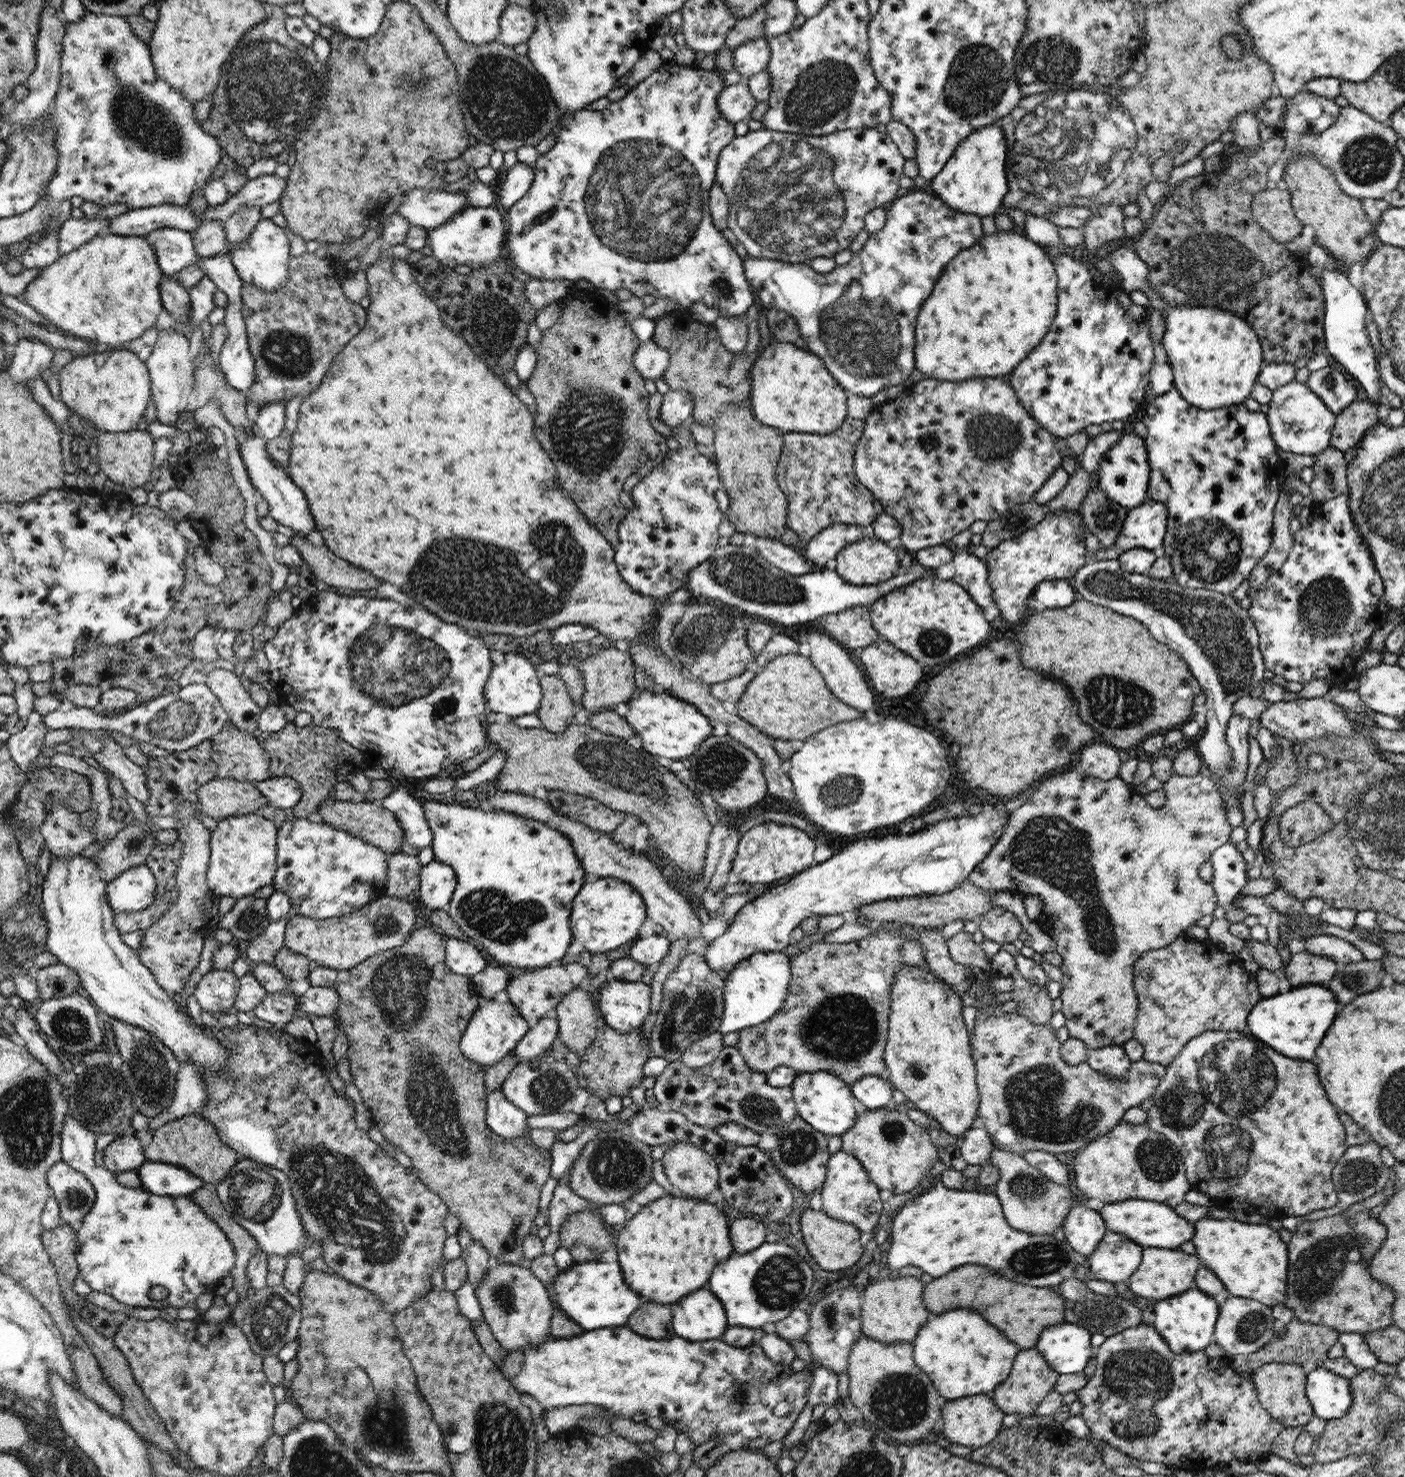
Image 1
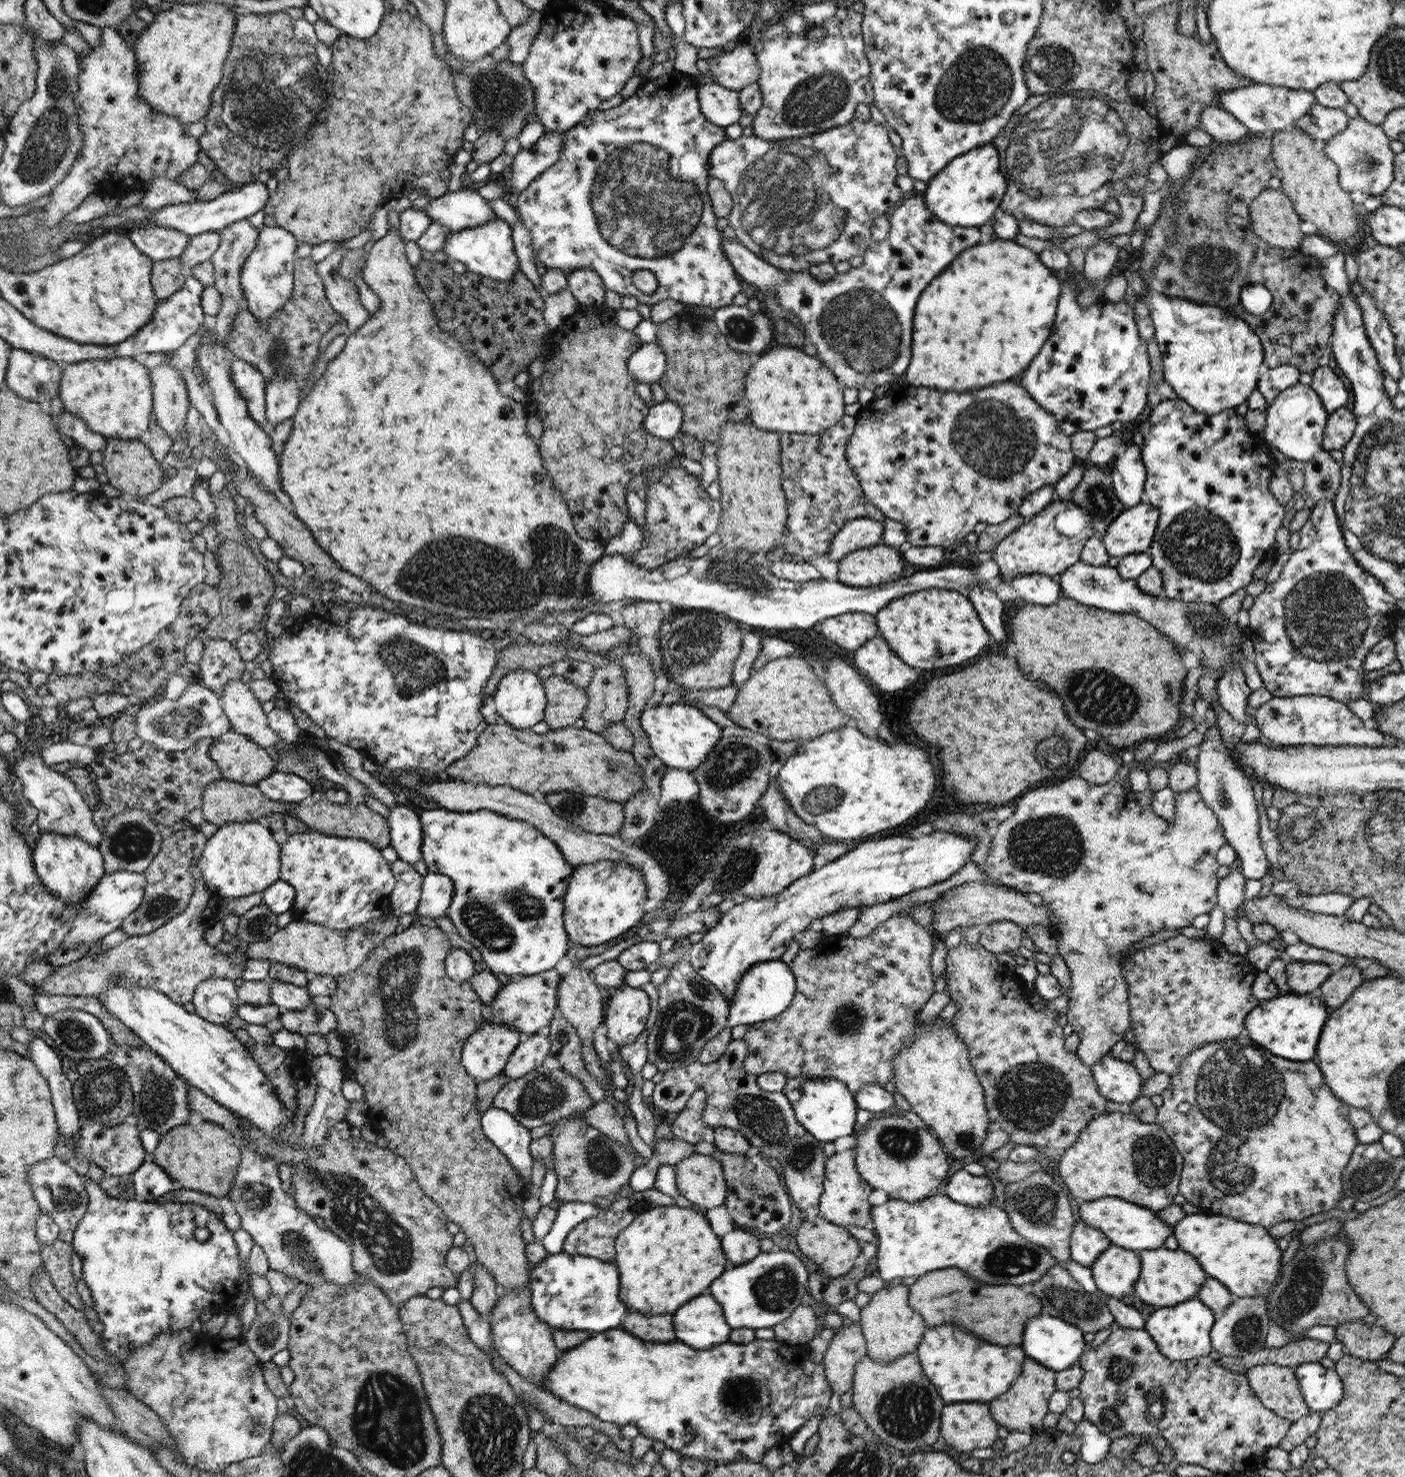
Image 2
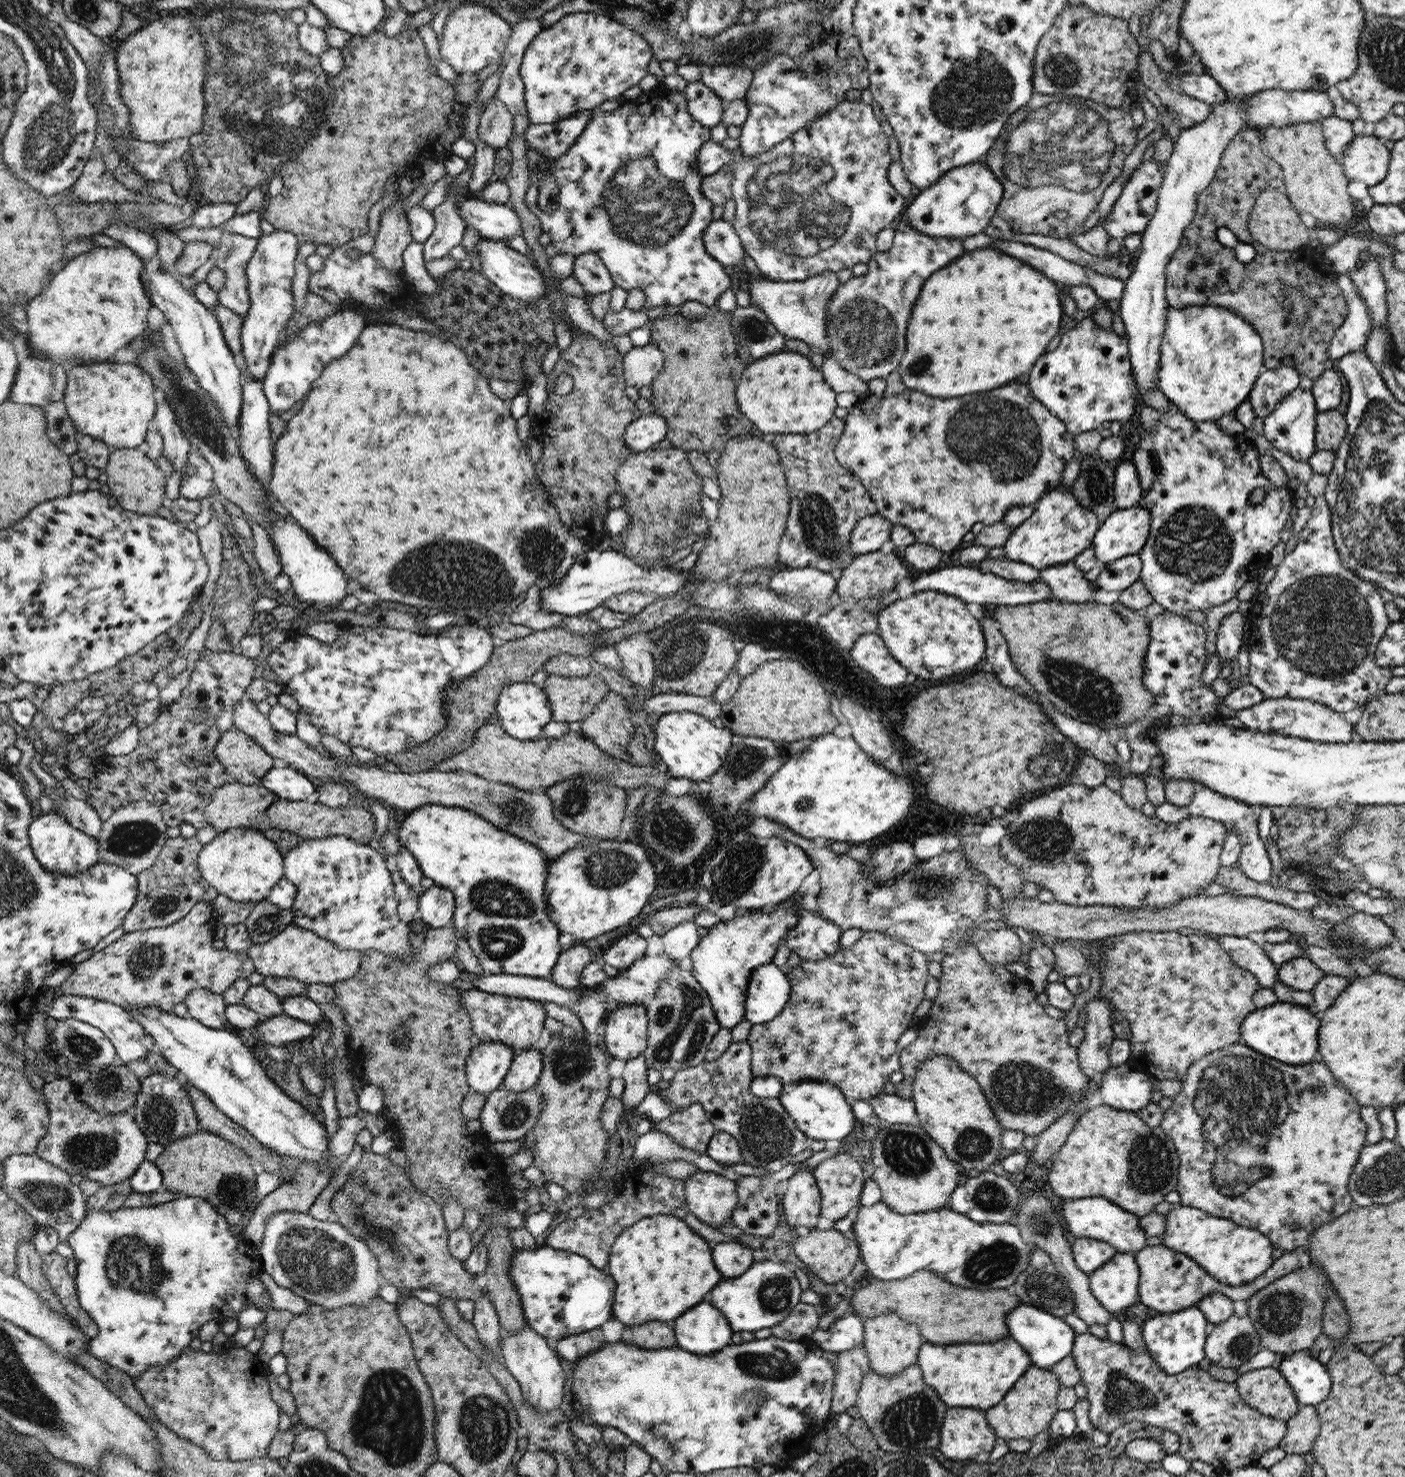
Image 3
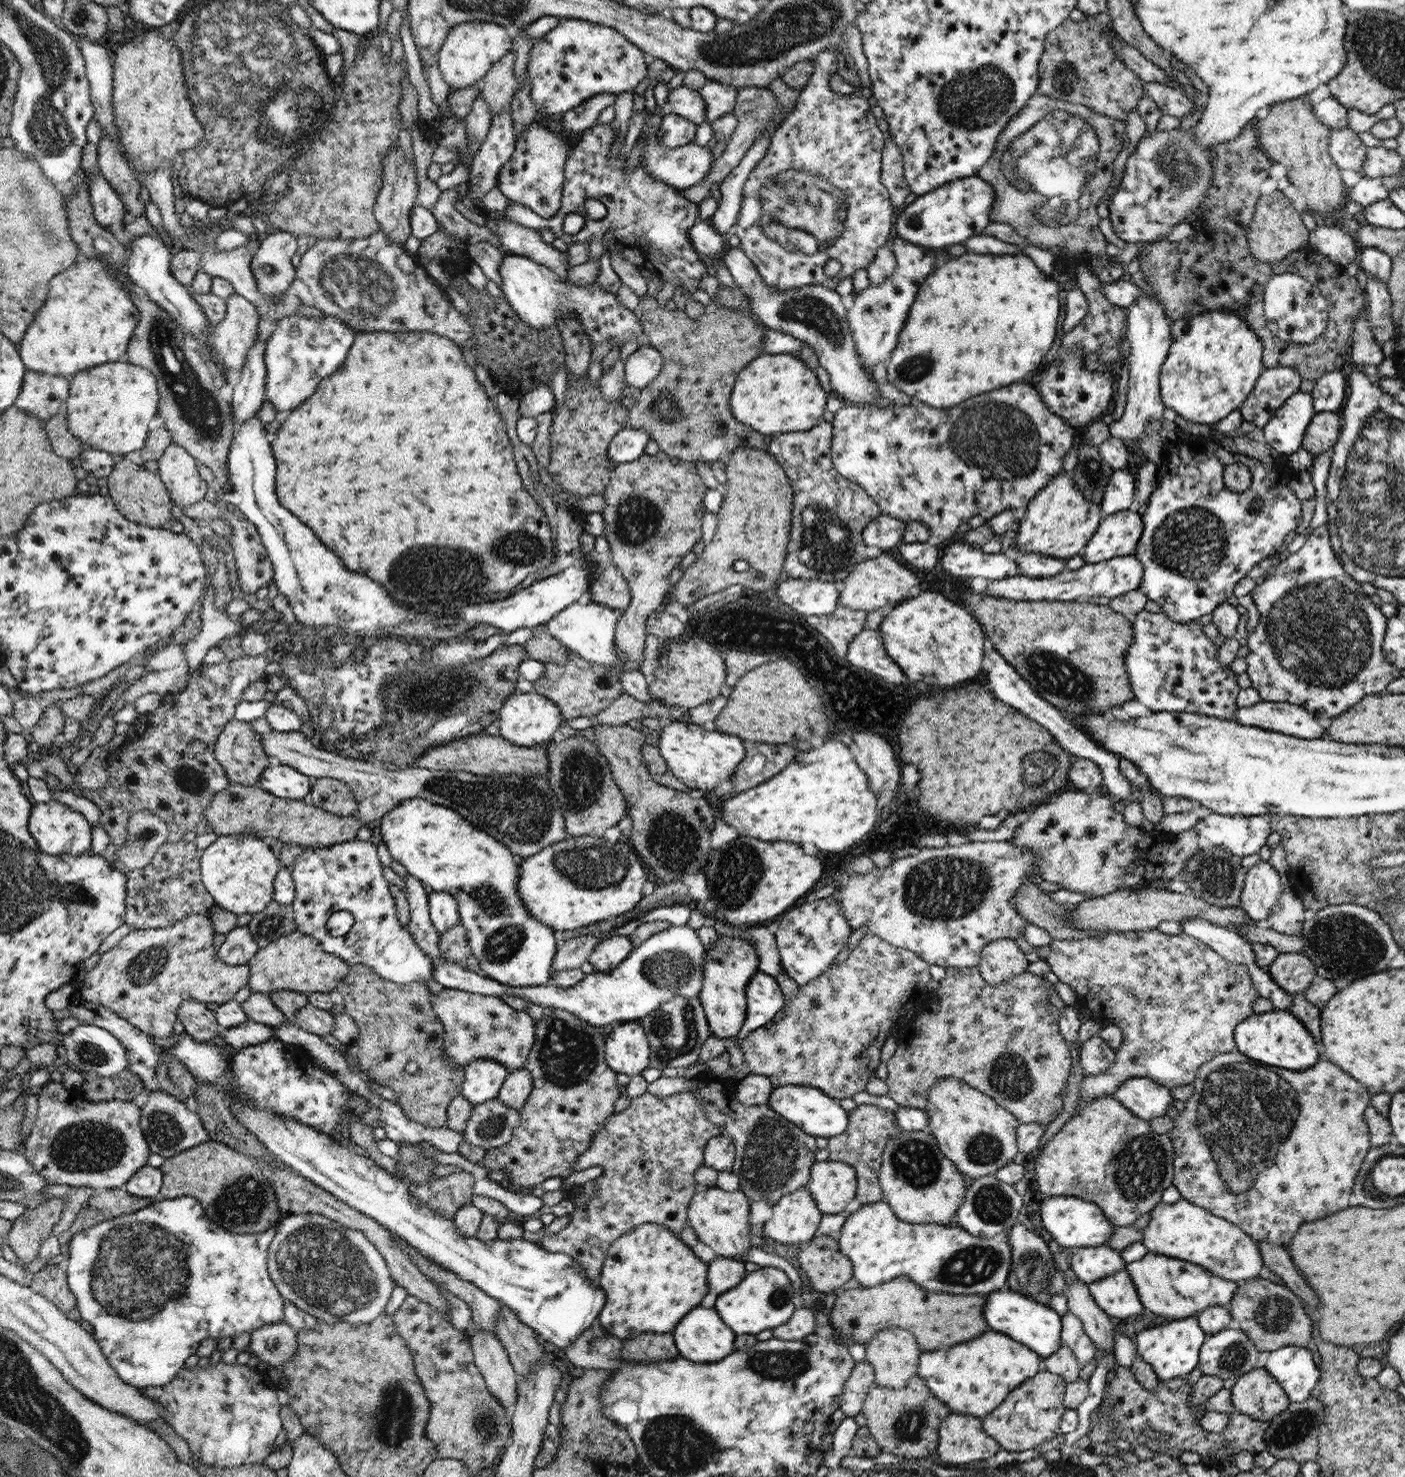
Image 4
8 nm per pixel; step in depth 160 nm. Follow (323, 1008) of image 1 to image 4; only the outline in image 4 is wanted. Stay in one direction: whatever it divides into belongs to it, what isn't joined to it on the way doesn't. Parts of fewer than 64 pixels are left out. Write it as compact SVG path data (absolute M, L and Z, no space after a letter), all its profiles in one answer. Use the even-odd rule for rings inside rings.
M248 1020L231 1029L221 1029L222 1042L234 1049L241 1049L255 1044L264 1044L268 1040L276 1040L273 1027Z

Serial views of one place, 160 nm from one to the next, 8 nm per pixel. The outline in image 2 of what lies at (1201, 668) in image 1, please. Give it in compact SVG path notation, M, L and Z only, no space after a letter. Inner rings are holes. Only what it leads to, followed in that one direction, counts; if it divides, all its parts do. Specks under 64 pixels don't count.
M1081 560L1061 572L1056 581L1061 588L1061 596L1075 600L1089 607L1112 612L1130 613L1147 620L1162 634L1165 634L1180 650L1189 650L1200 656L1203 674L1214 670L1218 679L1225 670L1243 668L1242 636L1248 636L1247 628L1237 622L1230 622L1215 607L1214 602L1184 602L1172 598L1158 599L1151 594L1140 592L1135 580L1120 578L1116 567L1092 566ZM1210 706L1208 717L1212 718L1214 725L1205 734L1205 740L1198 746L1198 761L1195 764L1198 772L1197 788L1202 795L1202 801L1211 808L1226 837L1227 844L1232 846L1242 863L1242 874L1247 878L1261 880L1268 873L1269 862L1262 848L1259 835L1260 814L1258 804L1254 796L1253 786L1250 778L1242 771L1242 767L1236 763L1232 751L1222 743L1222 735L1216 723L1215 713Z

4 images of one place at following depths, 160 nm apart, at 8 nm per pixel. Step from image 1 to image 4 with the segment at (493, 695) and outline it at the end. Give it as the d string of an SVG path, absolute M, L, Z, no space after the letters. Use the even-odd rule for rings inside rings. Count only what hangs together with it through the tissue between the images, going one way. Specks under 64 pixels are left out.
M536 693L511 694L501 707L500 734L502 738L520 746L532 747L542 742L550 742L556 731L563 724L563 715L555 703L548 697Z

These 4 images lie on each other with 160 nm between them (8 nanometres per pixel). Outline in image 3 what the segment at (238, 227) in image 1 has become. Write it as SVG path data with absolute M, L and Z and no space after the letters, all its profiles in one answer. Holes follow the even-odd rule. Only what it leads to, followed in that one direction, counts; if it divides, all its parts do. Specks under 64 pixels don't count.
M223 232L220 244L214 252L215 264L226 276L225 288L218 291L219 302L242 318L246 317L251 308L245 268L256 250L256 238Z

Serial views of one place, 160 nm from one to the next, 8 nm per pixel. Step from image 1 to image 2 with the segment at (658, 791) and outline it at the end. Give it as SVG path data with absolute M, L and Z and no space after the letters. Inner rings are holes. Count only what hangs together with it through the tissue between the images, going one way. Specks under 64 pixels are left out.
M498 721L488 725L480 734L476 746L468 752L468 756L456 761L444 772L453 781L474 782L488 786L507 785L525 794L532 794L538 790L543 794L562 791L580 792L586 796L596 796L612 802L626 803L636 798L638 792L644 792L644 769L635 760L630 751L616 749L604 736L600 736L586 728L573 726L552 729L546 734L536 734L534 731L518 730L507 721Z

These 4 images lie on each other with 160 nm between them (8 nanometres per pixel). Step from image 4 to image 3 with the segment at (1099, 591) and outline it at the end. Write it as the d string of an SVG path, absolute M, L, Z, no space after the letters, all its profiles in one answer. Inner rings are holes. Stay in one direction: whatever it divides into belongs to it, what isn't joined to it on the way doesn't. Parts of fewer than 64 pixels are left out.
M1139 555L1124 556L1113 563L1107 563L1095 582L1106 592L1123 591L1140 580L1141 568ZM963 565L937 568L926 571L921 578L913 582L916 592L938 591L955 596L964 602L974 604L995 604L997 606L1016 606L1018 604L1037 603L1044 600L1053 600L1054 596L1048 584L1044 581L1020 582L1019 580L1006 580L992 573L984 573L976 565Z

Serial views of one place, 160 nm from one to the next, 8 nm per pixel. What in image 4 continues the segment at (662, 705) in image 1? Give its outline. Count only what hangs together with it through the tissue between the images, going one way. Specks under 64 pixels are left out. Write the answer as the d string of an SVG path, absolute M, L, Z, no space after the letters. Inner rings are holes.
M673 719L673 723L661 730L658 751L669 773L678 778L691 791L712 792L722 780L728 780L744 761L744 745L740 737L731 733L708 731L703 726L683 719Z

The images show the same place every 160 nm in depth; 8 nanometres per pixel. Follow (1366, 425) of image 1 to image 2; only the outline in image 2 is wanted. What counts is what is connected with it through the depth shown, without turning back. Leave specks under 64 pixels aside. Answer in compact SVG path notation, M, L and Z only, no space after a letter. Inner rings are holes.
M1341 407L1328 416L1328 424L1324 429L1322 446L1325 450L1342 450L1344 445L1352 438L1356 429L1354 410Z

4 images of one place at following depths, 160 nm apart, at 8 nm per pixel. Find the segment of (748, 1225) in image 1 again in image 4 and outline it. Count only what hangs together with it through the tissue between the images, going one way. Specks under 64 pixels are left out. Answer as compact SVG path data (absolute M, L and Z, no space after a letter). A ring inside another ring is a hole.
M716 1256L708 1264L710 1294L715 1294L718 1297L738 1285L747 1274L745 1263L738 1259L728 1258L728 1256Z

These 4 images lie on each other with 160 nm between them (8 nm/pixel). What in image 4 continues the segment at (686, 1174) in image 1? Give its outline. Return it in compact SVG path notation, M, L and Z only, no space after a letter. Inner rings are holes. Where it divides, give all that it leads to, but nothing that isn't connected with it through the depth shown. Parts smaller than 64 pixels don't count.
M702 1186L691 1200L687 1216L698 1239L710 1247L714 1255L744 1261L744 1254L750 1250L748 1212L748 1197L741 1190L726 1191L716 1186Z

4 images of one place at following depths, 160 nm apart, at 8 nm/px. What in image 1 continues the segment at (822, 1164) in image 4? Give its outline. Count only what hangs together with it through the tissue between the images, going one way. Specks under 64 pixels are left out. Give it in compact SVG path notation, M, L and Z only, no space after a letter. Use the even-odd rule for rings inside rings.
M842 1150L832 1153L831 1159L828 1160L828 1176L819 1190L822 1198L822 1211L828 1216L835 1217L836 1220L854 1224L860 1232L869 1236L882 1214L880 1190L876 1188L876 1185L868 1176L867 1169L863 1167L858 1157Z

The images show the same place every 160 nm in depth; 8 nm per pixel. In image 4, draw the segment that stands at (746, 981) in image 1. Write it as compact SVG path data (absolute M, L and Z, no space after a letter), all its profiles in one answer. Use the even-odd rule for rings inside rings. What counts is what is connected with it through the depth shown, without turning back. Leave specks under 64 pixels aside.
M761 970L747 984L746 995L746 1018L736 1036L740 1045L749 1032L770 1023L785 1001L778 982Z

